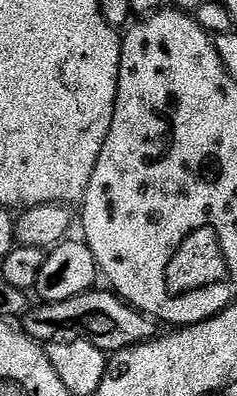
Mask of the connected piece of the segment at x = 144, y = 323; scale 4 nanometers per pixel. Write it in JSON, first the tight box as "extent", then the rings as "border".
{"extent":[19,289,159,356],"border":[[[101,289],[86,290],[84,294],[71,300],[37,304],[26,310],[19,319],[22,332],[29,337],[26,339],[37,344],[87,340],[87,344],[95,344],[95,348],[99,348],[107,356],[112,356],[128,346],[137,346],[140,342],[158,337],[159,330],[156,330],[158,327],[154,319],[118,298],[112,289]]]}

